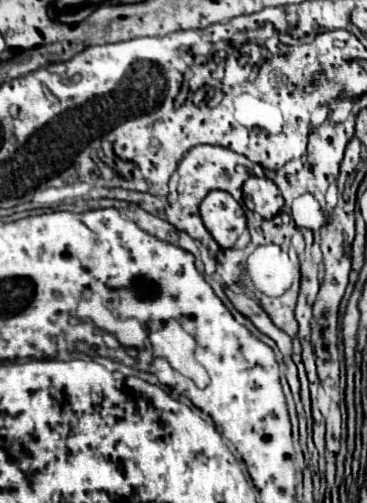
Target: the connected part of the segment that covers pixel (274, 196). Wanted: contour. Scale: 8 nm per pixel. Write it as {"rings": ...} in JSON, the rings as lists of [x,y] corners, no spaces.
{"rings":[[[251,176],[243,184],[243,202],[251,212],[261,214],[265,220],[275,218],[285,204],[279,188],[271,180],[257,176]]]}

